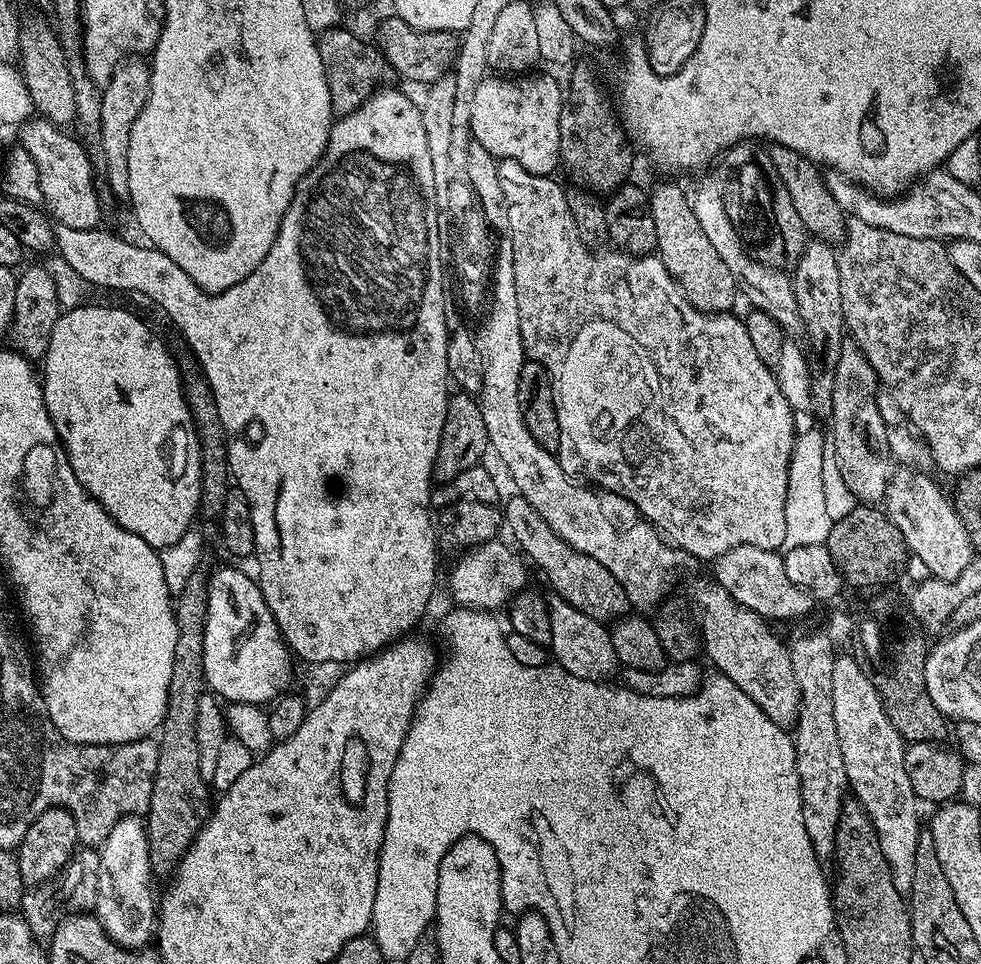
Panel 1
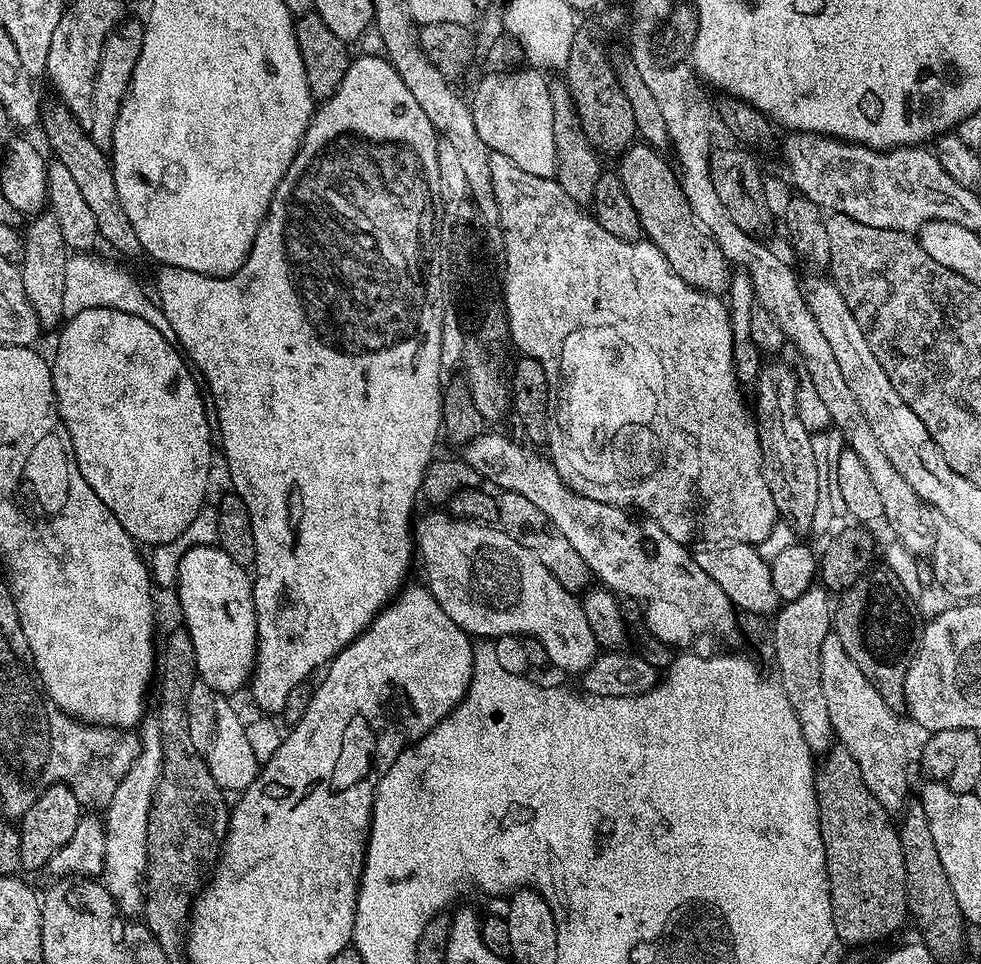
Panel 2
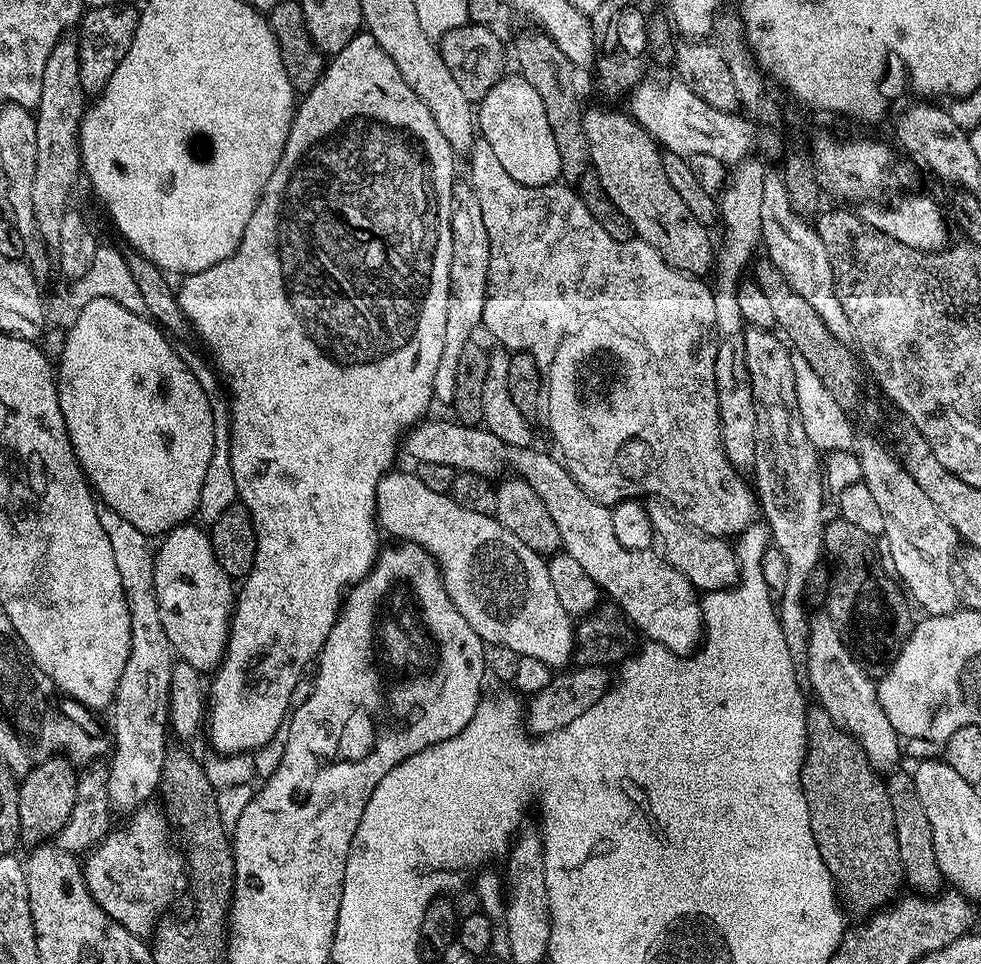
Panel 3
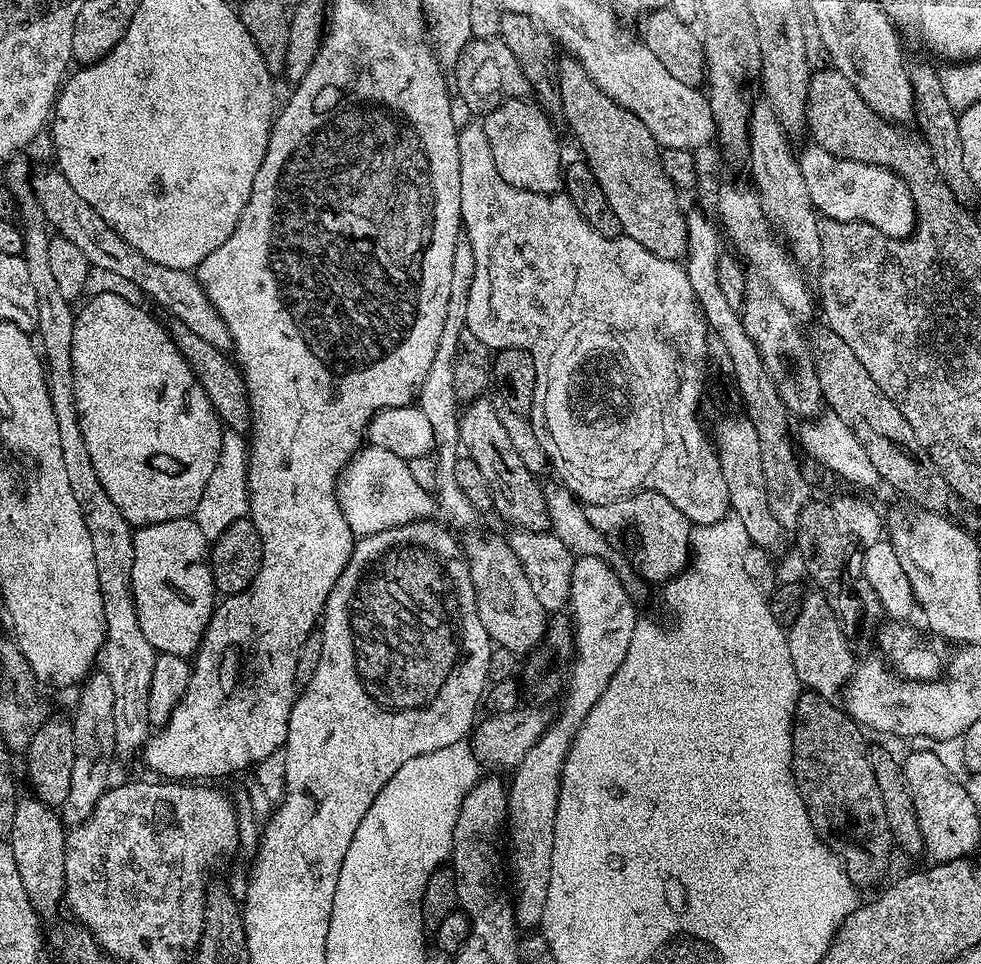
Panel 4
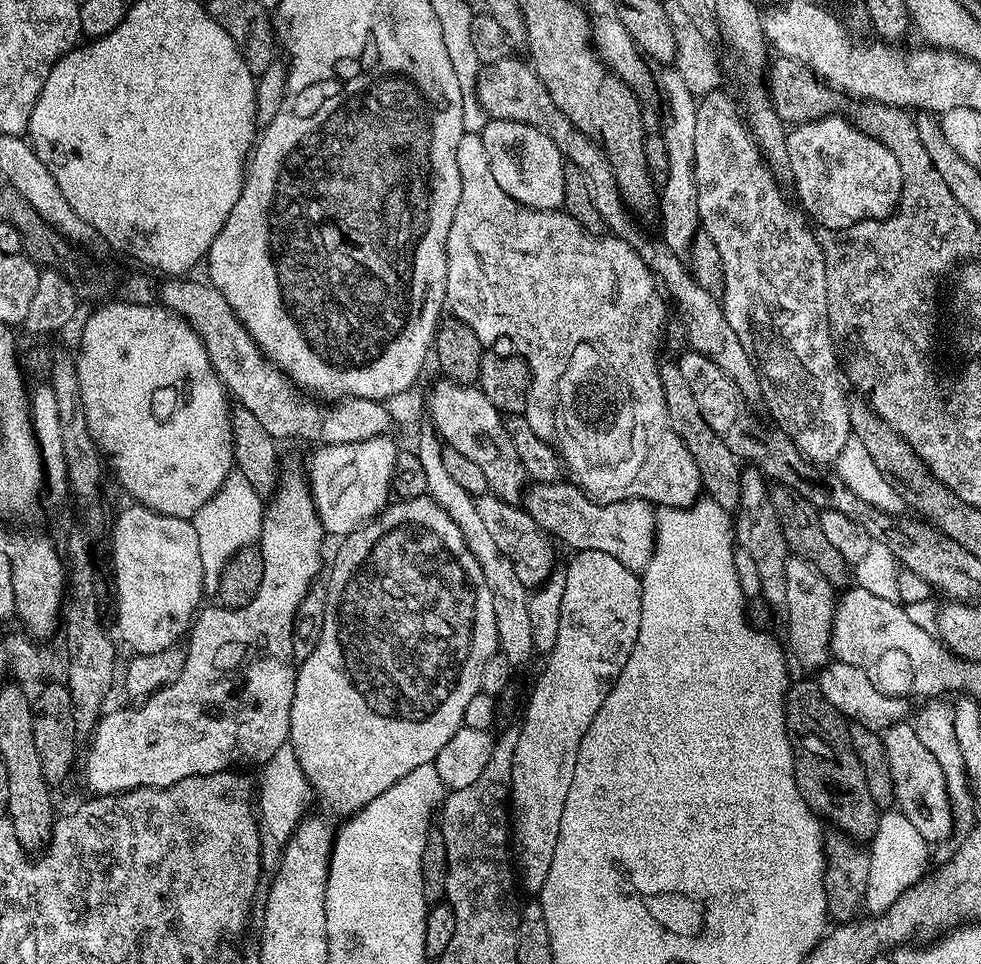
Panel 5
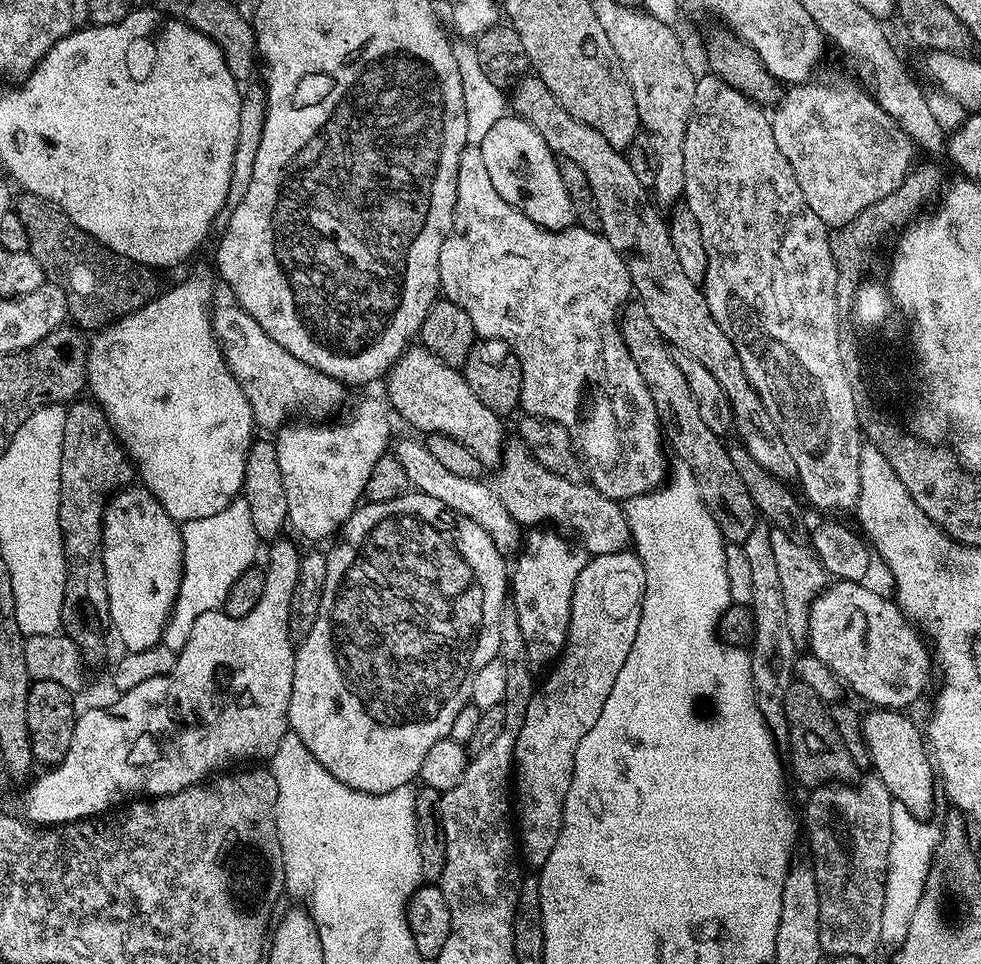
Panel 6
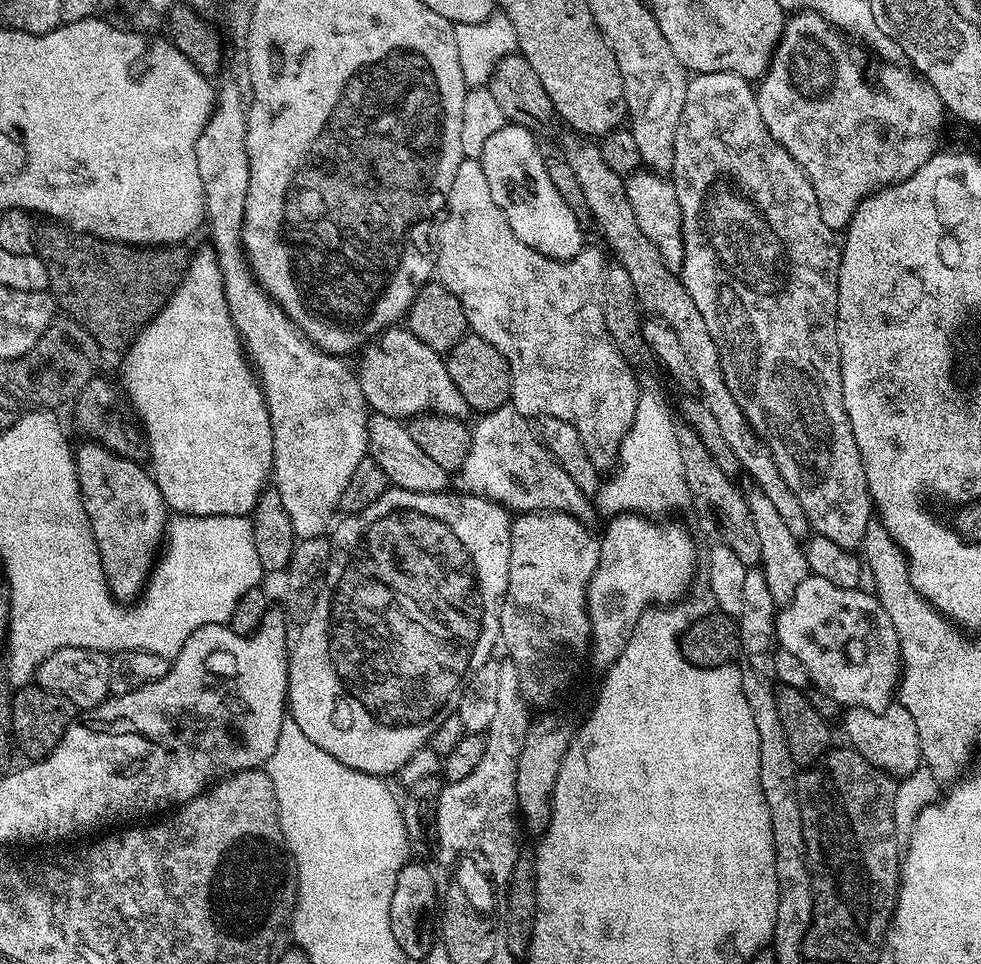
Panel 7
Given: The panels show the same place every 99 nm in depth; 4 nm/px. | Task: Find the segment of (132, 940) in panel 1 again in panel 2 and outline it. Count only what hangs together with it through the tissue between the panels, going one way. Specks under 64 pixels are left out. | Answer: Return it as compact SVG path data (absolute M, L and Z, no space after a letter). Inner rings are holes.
M145 715L138 728L140 753L130 766L130 770L118 782L114 798L108 803L103 817L106 834L106 862L102 883L108 889L114 902L125 916L132 918L144 911L144 881L148 871L148 851L146 850L146 826L154 790L162 774L162 734L160 722L155 715Z

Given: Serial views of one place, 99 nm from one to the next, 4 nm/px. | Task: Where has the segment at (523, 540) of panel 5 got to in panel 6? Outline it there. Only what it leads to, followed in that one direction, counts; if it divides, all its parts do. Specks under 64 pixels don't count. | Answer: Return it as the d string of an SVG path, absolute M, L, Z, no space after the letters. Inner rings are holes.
M398 440L395 441L396 448L394 444L394 454L406 474L409 485L415 491L426 494L430 498L438 498L438 502L442 502L442 506L478 522L486 530L486 534L490 534L490 538L504 557L515 557L521 551L522 526L512 517L510 510L506 510L506 506L502 506L495 491L489 485L488 488L484 485L483 479L458 478L458 474L446 470L437 462L434 454L430 454L427 443L420 441L419 444L416 440Z

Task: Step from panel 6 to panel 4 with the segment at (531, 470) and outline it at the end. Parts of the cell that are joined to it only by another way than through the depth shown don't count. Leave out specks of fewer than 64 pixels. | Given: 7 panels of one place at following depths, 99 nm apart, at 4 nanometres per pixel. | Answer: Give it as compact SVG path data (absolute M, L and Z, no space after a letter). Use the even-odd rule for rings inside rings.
M634 492L609 504L593 504L588 508L588 517L593 526L602 533L624 532L633 528L640 539L640 568L648 580L667 582L679 576L690 563L693 525L670 502L657 492Z

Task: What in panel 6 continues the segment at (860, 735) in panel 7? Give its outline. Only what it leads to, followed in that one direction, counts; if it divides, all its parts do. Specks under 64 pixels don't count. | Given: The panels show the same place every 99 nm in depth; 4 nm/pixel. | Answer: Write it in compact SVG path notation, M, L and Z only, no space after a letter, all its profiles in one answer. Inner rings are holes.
M876 708L862 720L864 741L868 747L868 759L875 776L890 790L893 801L906 806L910 814L927 817L936 800L938 780L934 775L934 761L926 743L925 733L903 711Z

